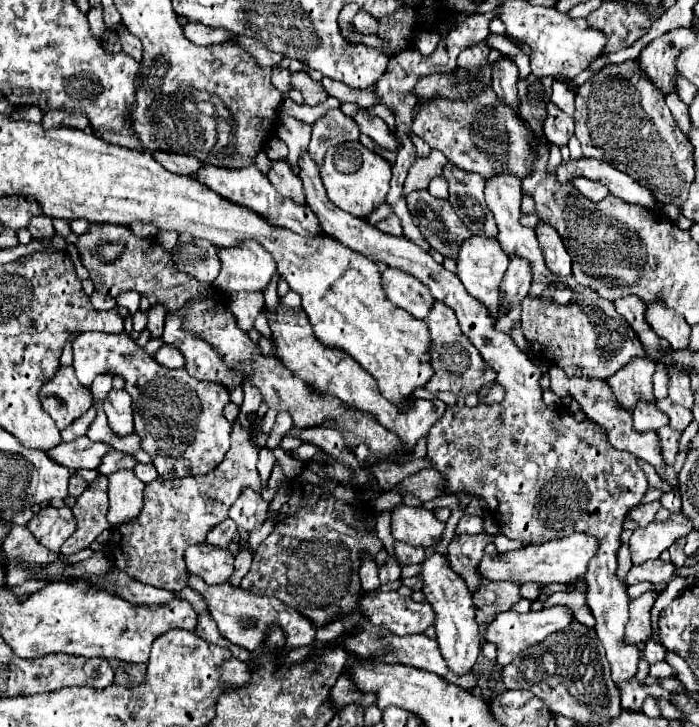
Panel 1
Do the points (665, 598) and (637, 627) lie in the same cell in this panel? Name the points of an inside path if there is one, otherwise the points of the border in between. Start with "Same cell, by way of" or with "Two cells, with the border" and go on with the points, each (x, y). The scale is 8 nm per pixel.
Two cells, with the border (653, 637), (654, 632), (651, 625), (650, 612), (660, 594)

